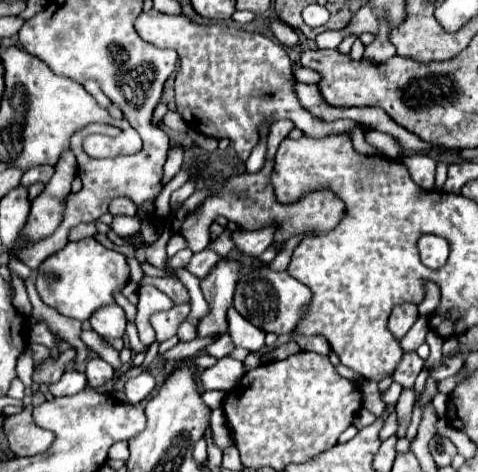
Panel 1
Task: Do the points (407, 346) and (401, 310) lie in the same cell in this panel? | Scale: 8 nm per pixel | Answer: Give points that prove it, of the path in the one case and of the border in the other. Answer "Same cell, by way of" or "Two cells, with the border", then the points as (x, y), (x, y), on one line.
Two cells, with the border (400, 340), (407, 334), (407, 332), (416, 322), (416, 320), (418, 320), (419, 315)

